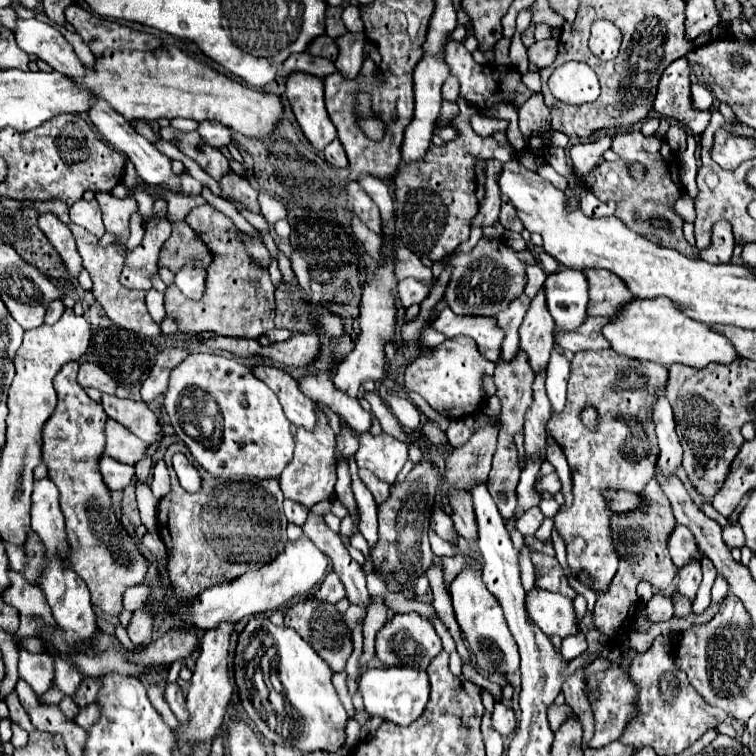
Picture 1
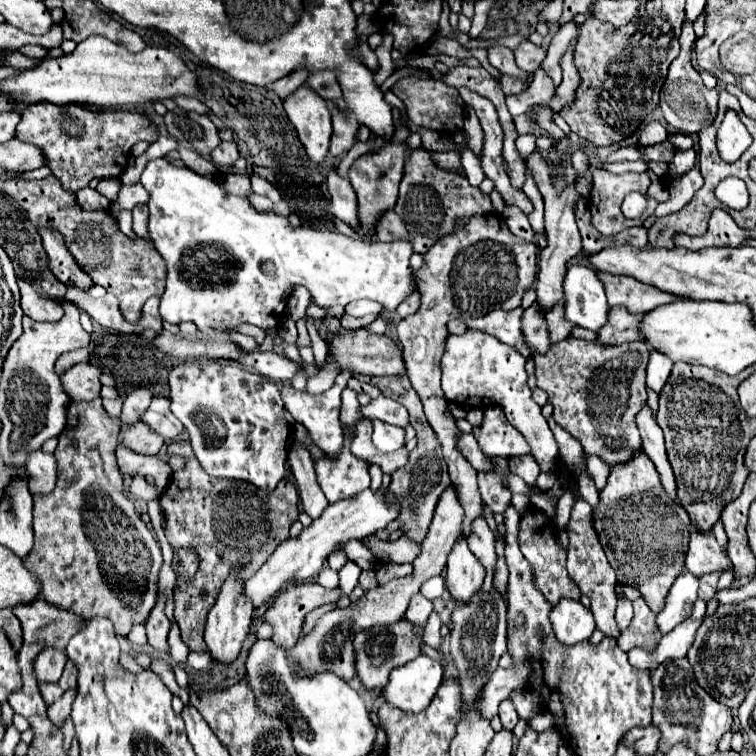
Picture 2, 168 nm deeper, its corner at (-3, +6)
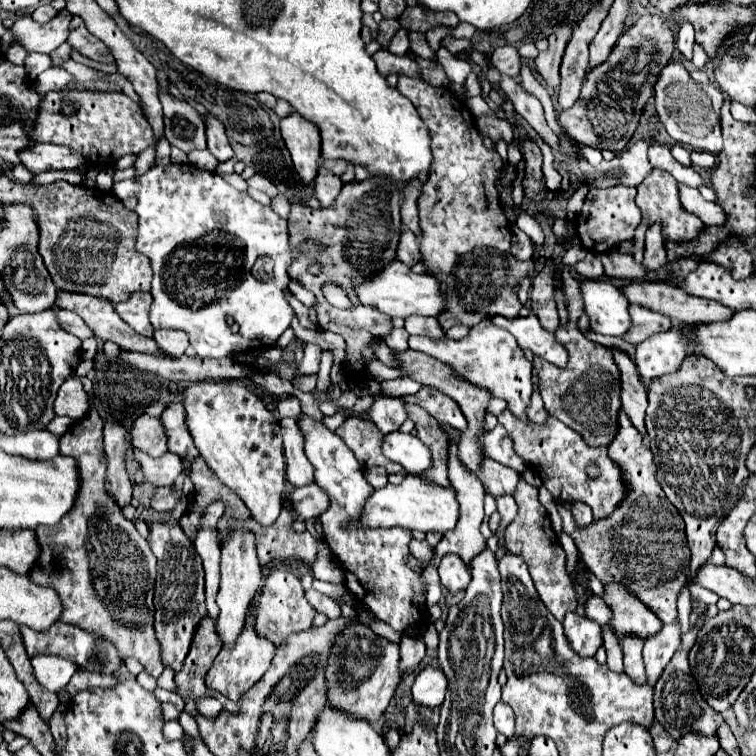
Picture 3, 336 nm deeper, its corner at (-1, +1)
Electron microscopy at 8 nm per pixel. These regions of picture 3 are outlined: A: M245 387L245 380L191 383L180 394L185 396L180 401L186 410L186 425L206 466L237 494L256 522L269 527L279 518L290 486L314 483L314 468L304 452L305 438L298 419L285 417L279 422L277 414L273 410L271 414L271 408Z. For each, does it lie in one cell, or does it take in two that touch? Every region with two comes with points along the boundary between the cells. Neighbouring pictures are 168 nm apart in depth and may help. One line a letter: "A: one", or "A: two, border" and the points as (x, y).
A: two, border (280, 422), (279, 428), (285, 463), (285, 478), (289, 486)

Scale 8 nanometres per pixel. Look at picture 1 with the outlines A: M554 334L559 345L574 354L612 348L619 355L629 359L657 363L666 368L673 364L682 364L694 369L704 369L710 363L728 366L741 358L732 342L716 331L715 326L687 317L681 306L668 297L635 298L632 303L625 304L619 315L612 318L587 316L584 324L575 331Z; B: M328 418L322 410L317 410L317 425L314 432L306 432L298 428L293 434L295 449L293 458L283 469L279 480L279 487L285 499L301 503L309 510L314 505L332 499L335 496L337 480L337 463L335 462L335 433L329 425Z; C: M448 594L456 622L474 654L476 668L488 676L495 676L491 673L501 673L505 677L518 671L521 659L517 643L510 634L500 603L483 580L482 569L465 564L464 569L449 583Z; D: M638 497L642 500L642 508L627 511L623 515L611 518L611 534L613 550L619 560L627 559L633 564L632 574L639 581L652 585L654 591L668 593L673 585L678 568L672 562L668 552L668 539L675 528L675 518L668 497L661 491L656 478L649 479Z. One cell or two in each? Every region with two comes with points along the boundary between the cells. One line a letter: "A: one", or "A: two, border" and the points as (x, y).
A: two, border (610, 318), (601, 329), (601, 332), (611, 347)
B: one
C: one
D: one

